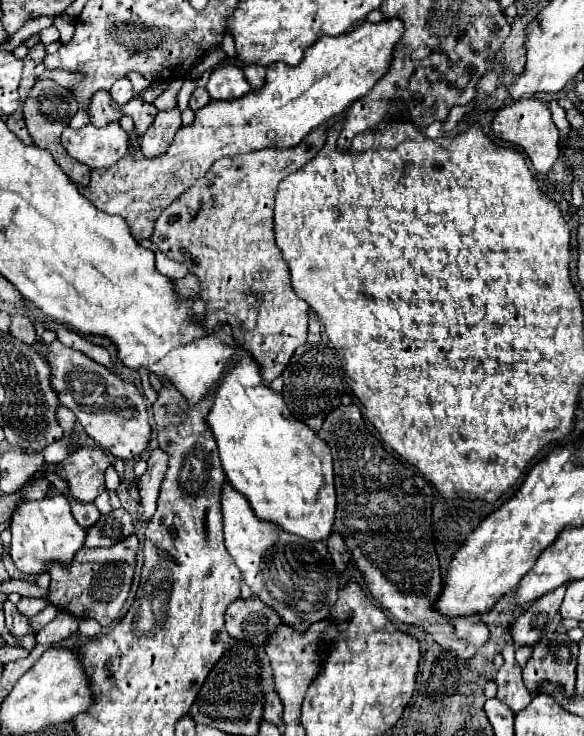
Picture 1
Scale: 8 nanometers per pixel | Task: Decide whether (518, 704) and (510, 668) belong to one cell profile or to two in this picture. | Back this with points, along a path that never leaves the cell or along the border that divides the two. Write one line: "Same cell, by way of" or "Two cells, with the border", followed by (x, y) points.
Same cell, by way of (518, 702)

